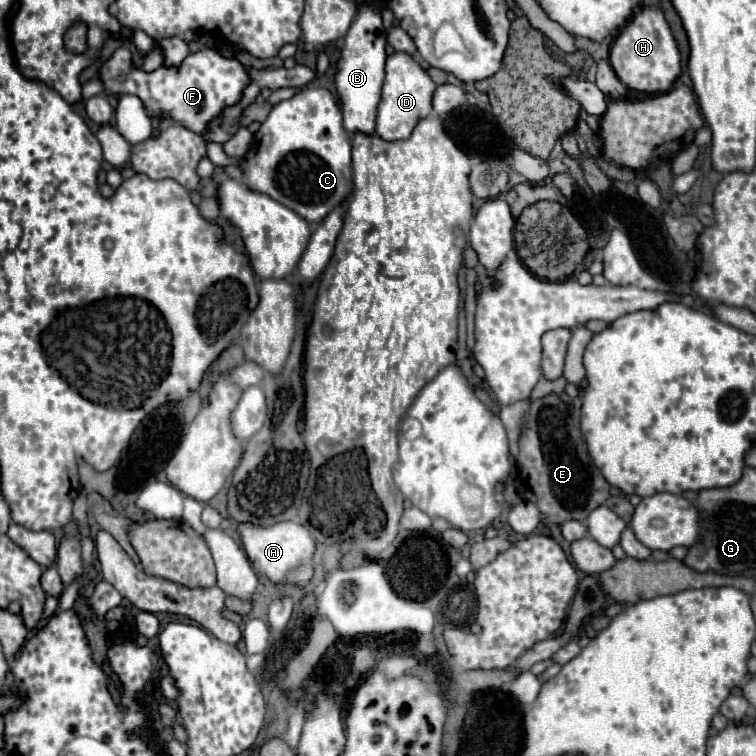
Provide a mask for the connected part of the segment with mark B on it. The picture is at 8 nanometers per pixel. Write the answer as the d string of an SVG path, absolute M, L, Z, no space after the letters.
M361 6L357 10L357 18L349 28L349 34L345 36L345 50L341 54L341 60L337 62L337 76L335 84L341 96L341 110L343 110L343 126L349 132L375 132L375 118L377 118L377 106L381 100L381 86L383 86L383 66L385 66L385 28L381 24L379 10L371 6Z

